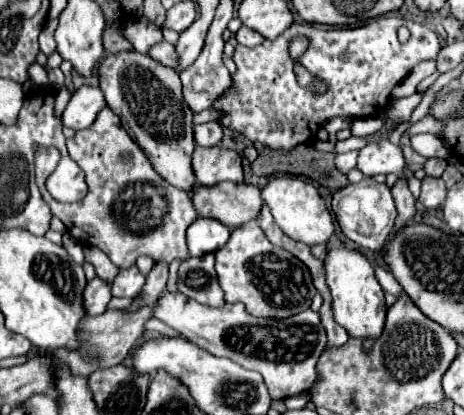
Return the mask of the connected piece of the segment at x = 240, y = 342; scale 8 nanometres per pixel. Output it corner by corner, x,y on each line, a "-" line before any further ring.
166,293
156,301
154,317
164,321
166,325
174,327
188,341
196,343
198,347
206,349
208,353
212,353
216,357
232,359
234,363
242,365
244,369
258,371
262,375
272,399
286,399
286,397
292,397
298,393
306,393
314,387
314,383
320,381
316,363
318,363
322,351
326,349
326,329
320,323
320,315
312,309
306,309
306,311
286,317
286,319
266,319
266,317
250,315
242,303
226,303
224,307
216,309
216,307
204,307
204,305
196,303
194,299
188,299
182,293
176,293
176,295

